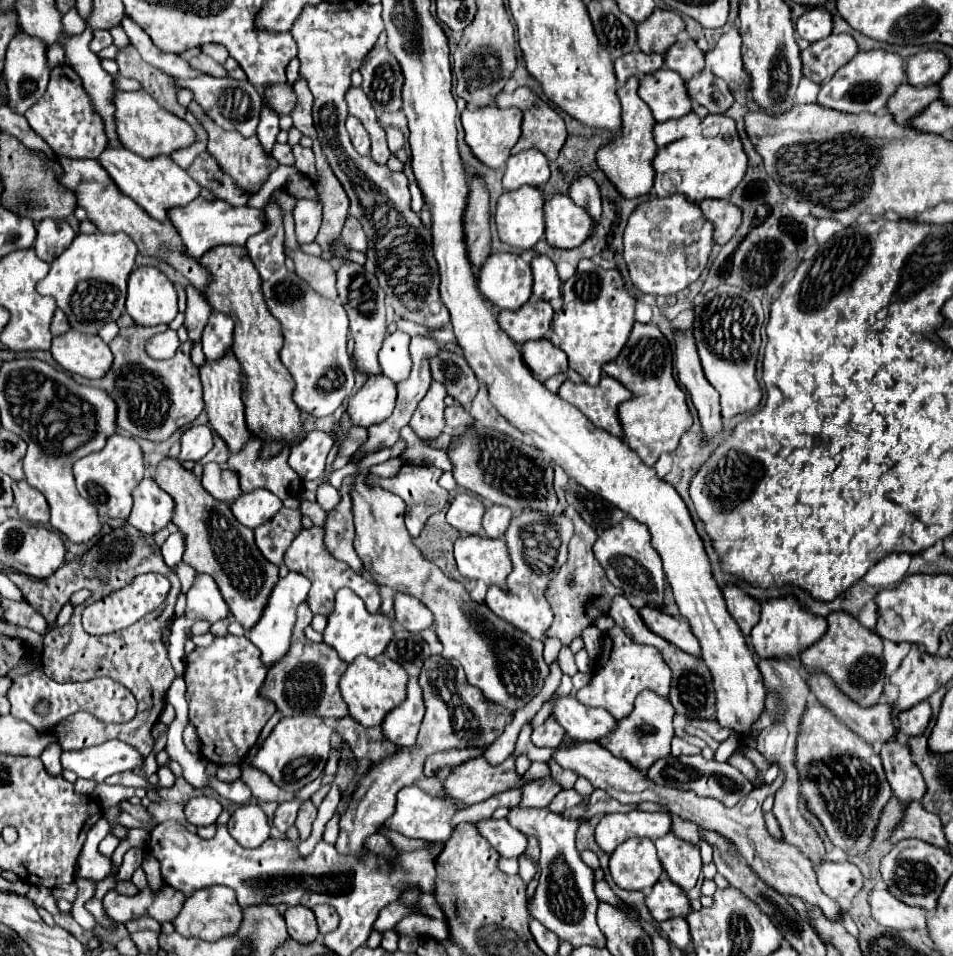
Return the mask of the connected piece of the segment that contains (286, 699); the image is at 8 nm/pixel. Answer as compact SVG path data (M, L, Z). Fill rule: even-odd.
M307 603L297 607L297 623L293 629L293 639L289 651L269 667L265 687L261 695L273 699L283 715L317 715L321 719L341 719L349 715L349 707L343 703L339 693L339 677L345 673L347 663L341 661L337 651L327 643L311 643L303 629L311 623L313 613Z

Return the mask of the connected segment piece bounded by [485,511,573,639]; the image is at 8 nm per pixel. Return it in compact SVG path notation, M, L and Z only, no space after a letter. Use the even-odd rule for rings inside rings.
M525 511L521 515L515 515L505 533L505 541L513 559L513 571L507 579L509 593L505 595L501 589L489 587L485 605L509 625L525 631L533 639L543 639L553 623L553 613L549 601L545 599L545 589L553 575L559 571L559 567L567 561L567 543L571 535L573 523L561 513L555 513L549 519L537 515L537 511Z

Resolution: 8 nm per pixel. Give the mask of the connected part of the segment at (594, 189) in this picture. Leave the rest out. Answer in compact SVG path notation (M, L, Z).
M589 175L579 177L579 179L575 179L571 183L569 197L579 207L585 207L593 215L595 221L601 217L601 191L599 191L595 179L591 179Z

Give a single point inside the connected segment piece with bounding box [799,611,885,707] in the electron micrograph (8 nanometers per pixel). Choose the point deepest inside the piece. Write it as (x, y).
(851, 655)

